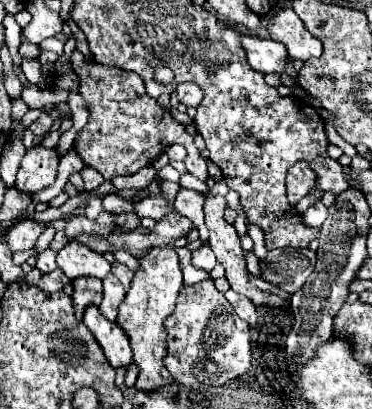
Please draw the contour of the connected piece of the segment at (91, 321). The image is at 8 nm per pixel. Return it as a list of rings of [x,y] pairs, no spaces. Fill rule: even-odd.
[[[90,305],[86,309],[86,315],[82,319],[86,327],[92,331],[96,341],[100,343],[106,359],[112,363],[112,367],[128,367],[132,361],[130,341],[126,339],[126,333],[116,323],[110,323],[98,307]]]

